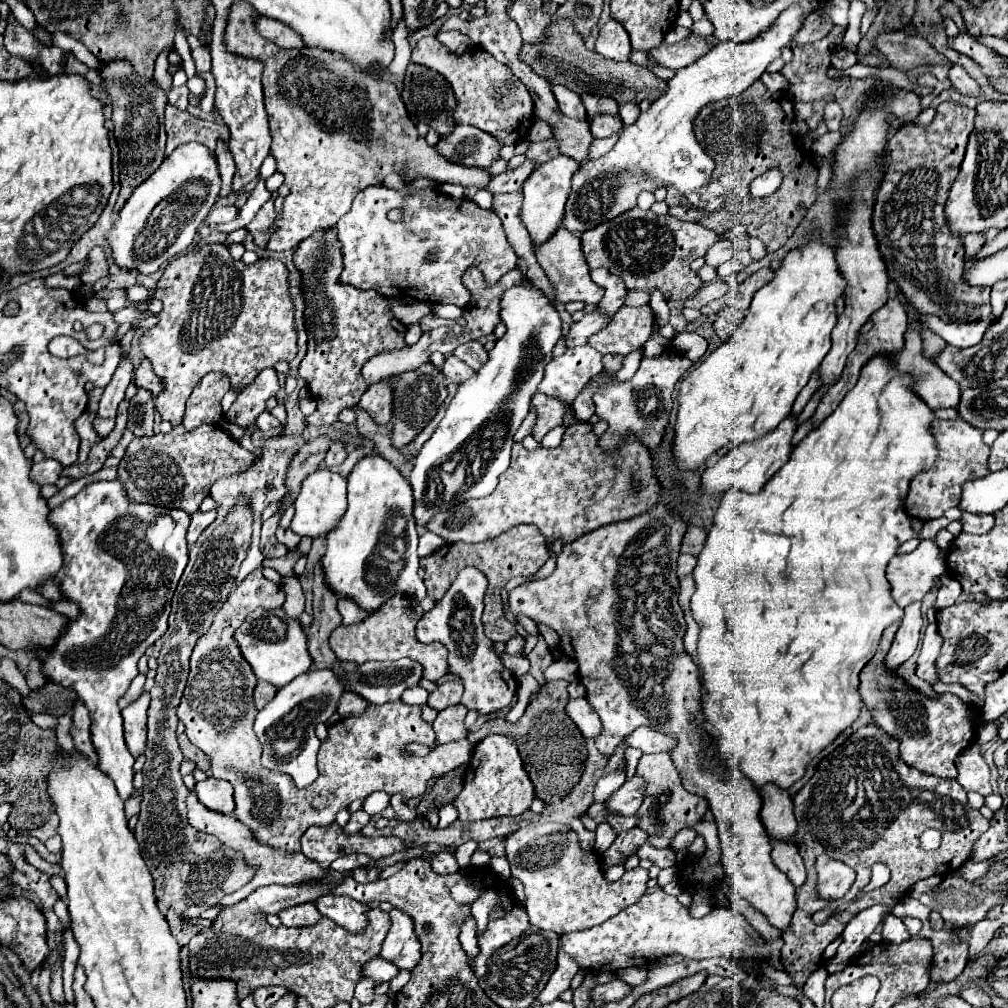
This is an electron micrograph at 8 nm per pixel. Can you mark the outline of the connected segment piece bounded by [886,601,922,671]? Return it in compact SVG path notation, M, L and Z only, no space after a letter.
M916 601L904 609L900 629L896 631L894 643L886 657L888 669L896 671L908 657L912 657L912 653L916 651L916 645L920 641L920 629L922 629L922 611L920 611L920 601Z

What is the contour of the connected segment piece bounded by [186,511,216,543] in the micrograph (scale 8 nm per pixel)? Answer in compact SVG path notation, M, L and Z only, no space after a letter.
M208 511L208 513L194 513L192 515L192 523L190 523L190 529L188 529L188 535L186 535L186 539L188 539L188 543L194 543L198 537L200 537L200 533L212 523L216 519L216 511Z

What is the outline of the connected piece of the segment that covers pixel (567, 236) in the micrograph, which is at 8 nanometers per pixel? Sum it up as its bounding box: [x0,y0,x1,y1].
[536,227,604,305]

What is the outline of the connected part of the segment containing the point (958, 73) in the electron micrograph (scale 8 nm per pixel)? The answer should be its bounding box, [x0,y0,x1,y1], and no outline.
[948,65,982,97]

